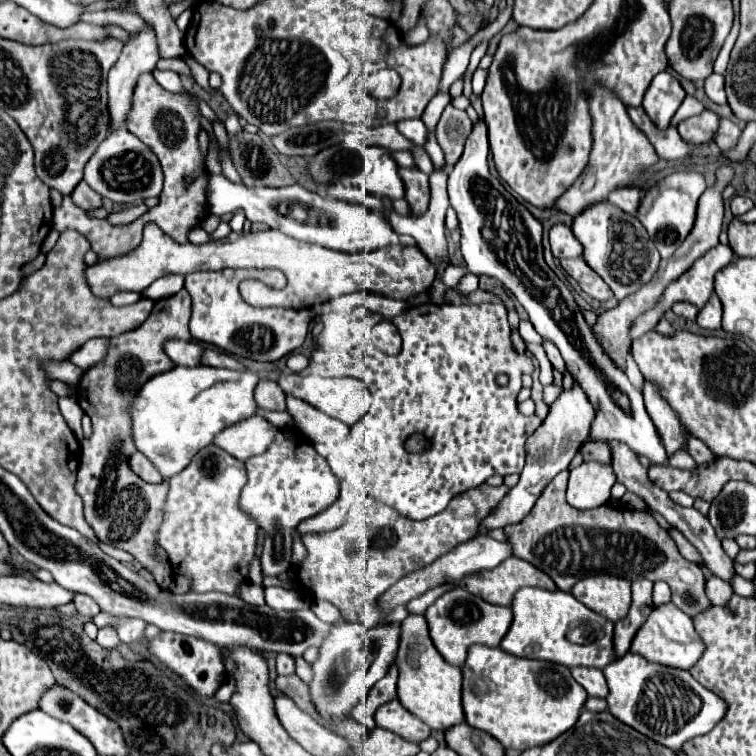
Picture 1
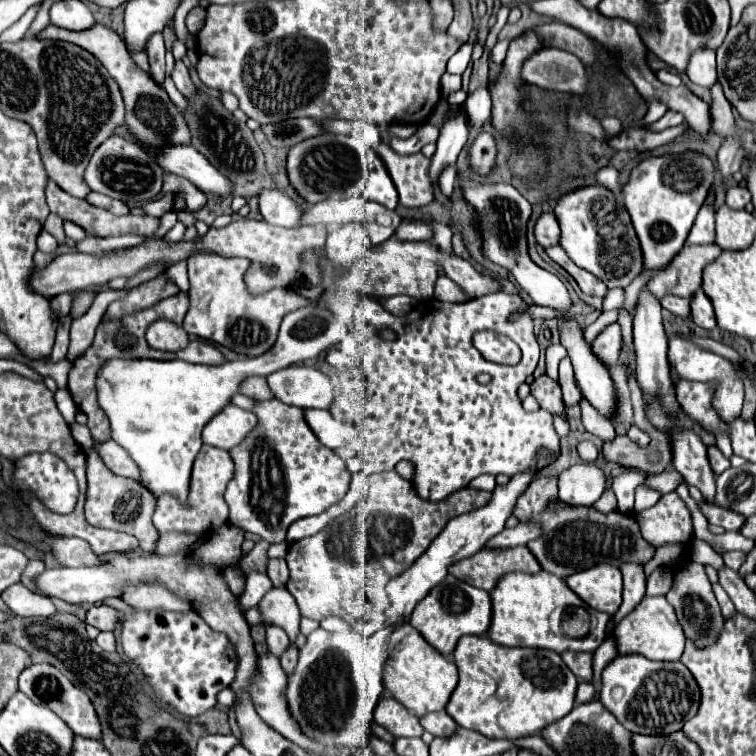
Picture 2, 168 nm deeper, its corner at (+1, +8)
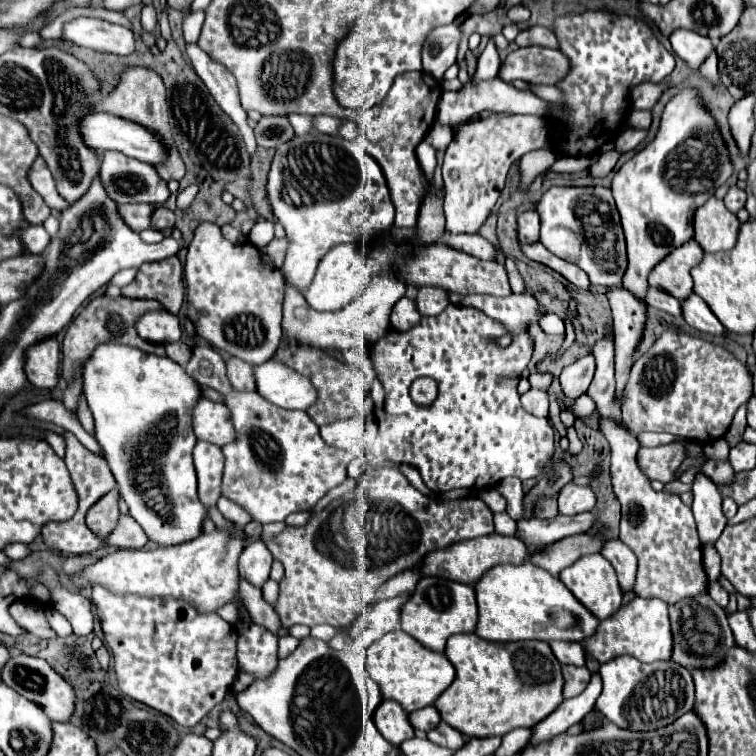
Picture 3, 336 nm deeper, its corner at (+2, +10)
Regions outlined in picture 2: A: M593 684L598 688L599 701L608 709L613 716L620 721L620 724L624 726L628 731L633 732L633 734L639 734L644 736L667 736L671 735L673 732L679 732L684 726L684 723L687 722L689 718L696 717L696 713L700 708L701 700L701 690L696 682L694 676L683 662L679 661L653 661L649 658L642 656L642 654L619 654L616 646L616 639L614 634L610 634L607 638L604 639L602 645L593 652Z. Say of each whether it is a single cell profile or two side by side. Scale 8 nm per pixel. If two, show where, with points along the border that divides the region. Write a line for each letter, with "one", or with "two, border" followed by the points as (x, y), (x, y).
A: two, border (619, 655), (616, 655), (601, 671), (598, 688)

